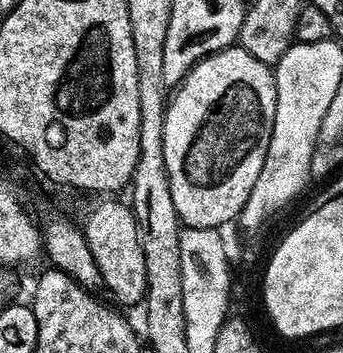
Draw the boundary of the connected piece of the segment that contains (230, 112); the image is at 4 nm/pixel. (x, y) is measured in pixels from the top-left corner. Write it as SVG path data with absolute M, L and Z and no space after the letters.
M235 45L202 59L175 91L166 104L164 121L164 165L170 178L172 205L187 227L225 228L225 223L233 224L239 218L264 165L276 115L274 72Z

